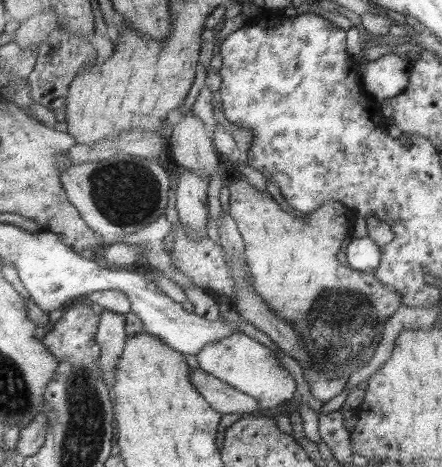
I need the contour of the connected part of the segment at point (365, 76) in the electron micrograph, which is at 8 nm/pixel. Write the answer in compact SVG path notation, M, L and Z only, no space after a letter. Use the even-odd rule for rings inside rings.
M393 53L385 54L359 66L358 78L365 92L369 92L379 104L385 98L392 99L408 90L407 62Z

